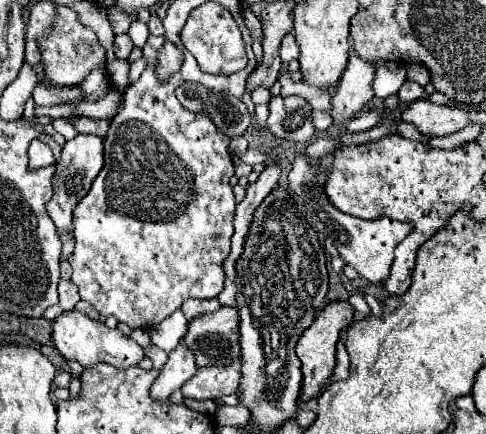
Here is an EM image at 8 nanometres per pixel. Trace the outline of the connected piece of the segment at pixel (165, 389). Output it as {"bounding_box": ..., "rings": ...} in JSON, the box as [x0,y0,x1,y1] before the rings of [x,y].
{"bounding_box":[151,344,197,402],"rings":[[[179,344],[173,354],[169,354],[167,364],[161,368],[157,380],[151,386],[151,398],[155,402],[169,402],[169,396],[179,390],[187,380],[191,380],[197,372],[197,364],[193,352]]]}

